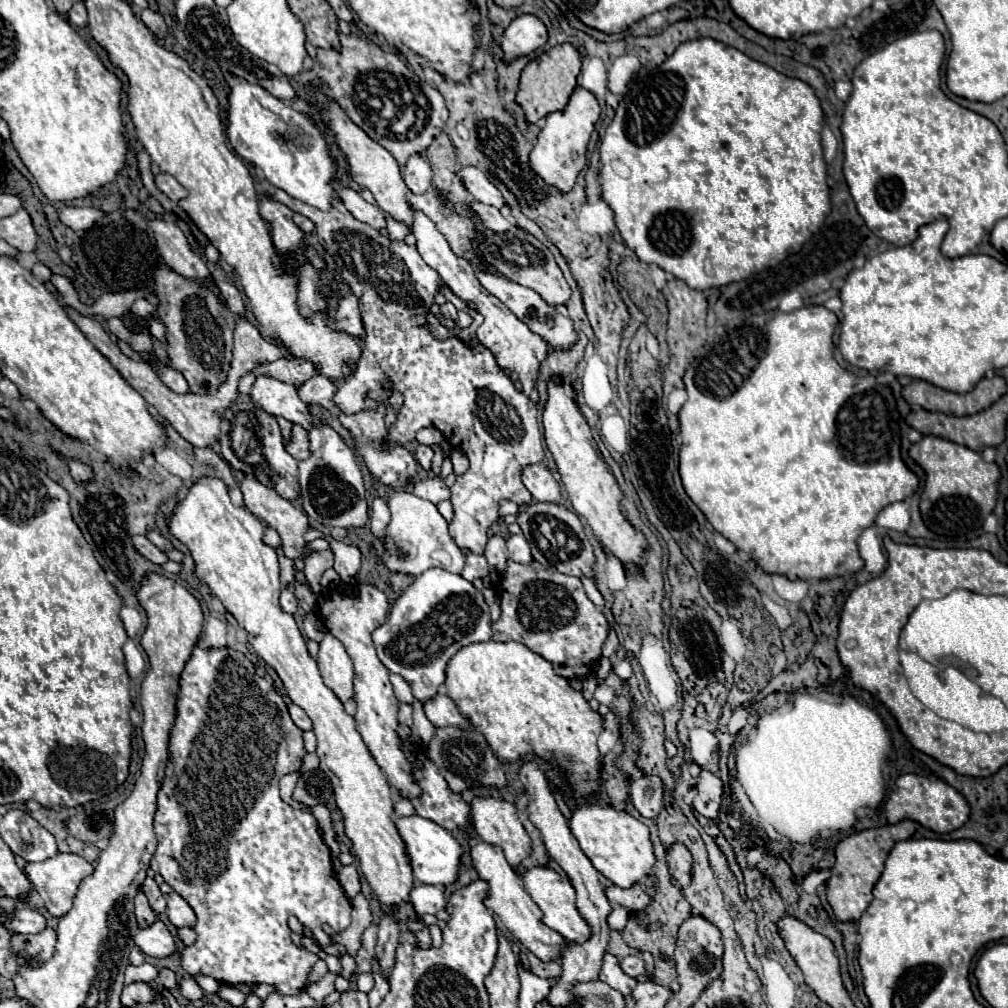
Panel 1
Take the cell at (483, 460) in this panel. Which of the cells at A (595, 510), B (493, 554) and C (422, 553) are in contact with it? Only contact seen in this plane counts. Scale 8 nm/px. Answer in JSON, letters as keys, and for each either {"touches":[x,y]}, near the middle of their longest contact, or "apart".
{"A":{"touches":[542,439]},"B":{"touches":[485,545]},"C":{"touches":[452,539]}}

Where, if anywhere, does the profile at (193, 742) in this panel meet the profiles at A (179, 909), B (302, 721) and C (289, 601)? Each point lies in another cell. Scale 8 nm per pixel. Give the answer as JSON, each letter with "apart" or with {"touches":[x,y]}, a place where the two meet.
{"A":{"touches":[189,906]},"B":{"touches":[293,721]},"C":"apart"}

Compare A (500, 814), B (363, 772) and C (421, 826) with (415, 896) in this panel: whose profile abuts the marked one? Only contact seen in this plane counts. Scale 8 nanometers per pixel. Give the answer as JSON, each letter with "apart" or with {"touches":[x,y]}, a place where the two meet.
{"A":"apart","B":{"touches":[409,902]},"C":{"touches":[429,884]}}

